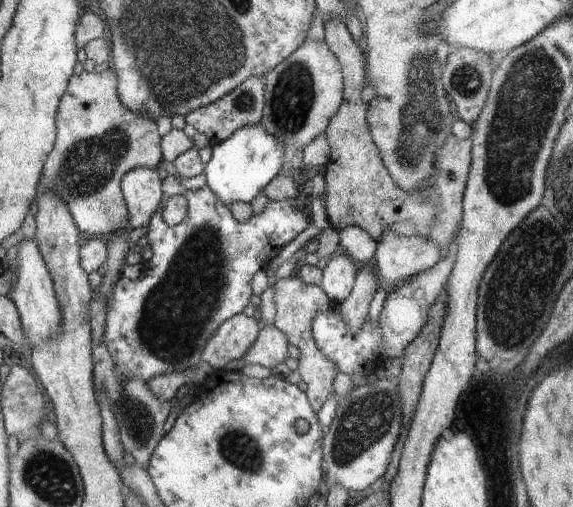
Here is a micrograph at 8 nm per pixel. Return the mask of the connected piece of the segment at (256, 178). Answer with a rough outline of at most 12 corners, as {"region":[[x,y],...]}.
{"region":[[262,124],[213,146],[206,185],[227,206],[250,203],[286,171]]}

